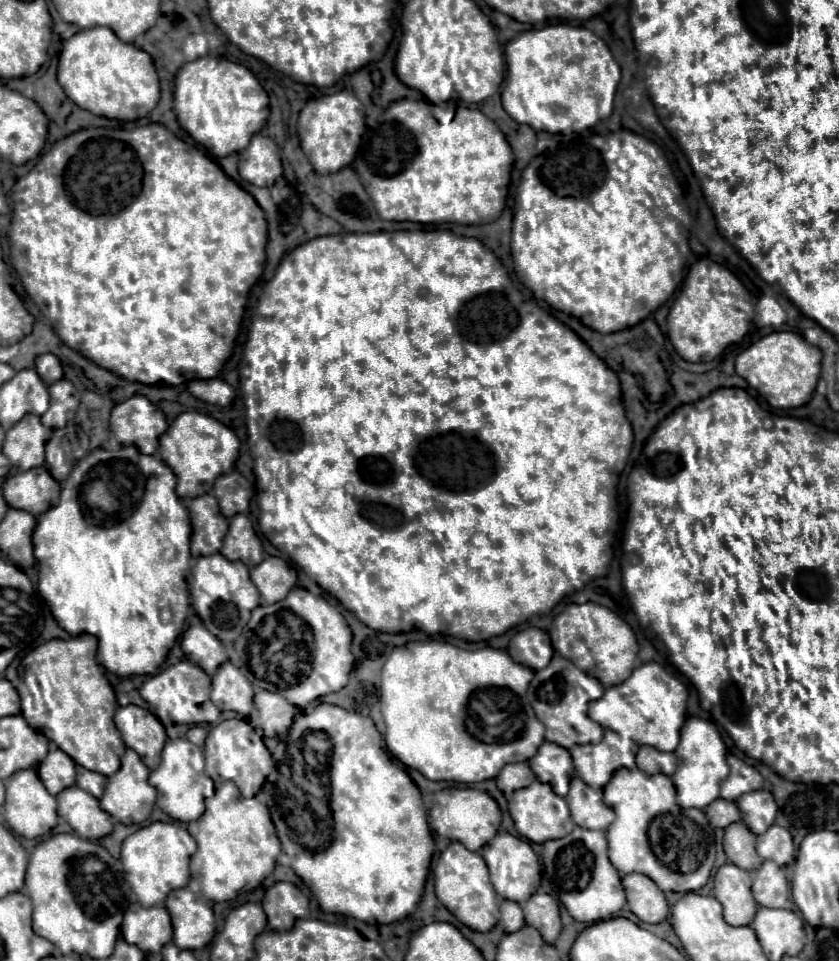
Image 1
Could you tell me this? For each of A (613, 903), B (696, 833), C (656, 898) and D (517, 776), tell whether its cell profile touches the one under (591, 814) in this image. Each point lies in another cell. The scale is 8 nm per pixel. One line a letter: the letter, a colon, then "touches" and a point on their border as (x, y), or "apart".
A: touches (590, 828)
B: touches (610, 808)
C: apart
D: apart

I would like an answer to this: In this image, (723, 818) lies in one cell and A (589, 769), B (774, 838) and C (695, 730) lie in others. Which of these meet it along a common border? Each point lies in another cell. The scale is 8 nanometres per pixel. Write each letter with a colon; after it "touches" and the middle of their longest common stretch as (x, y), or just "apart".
A: apart
B: apart
C: touches (711, 802)

